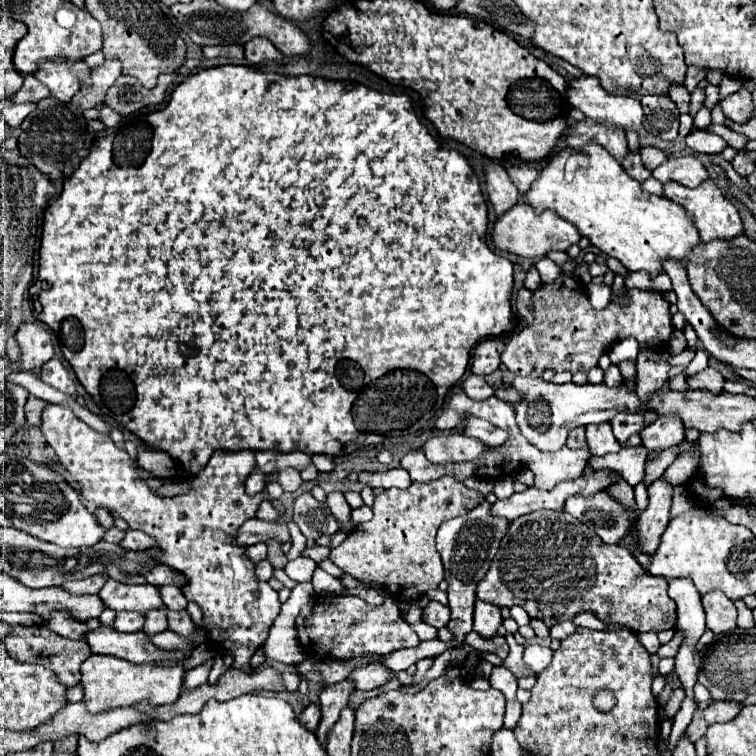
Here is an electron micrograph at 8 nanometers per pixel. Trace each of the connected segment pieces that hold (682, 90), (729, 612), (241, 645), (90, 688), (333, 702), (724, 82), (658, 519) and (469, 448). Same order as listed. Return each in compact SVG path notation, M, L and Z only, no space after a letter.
M672 85L670 87L669 97L677 105L680 114L689 113L690 94L684 85Z
M719 591L705 593L703 609L707 613L707 627L713 633L729 633L737 627L735 625L737 609L735 609L733 601L729 597L725 597L725 593L719 593Z
M47 405L43 409L43 423L41 423L43 437L57 453L61 465L73 475L73 479L81 485L81 497L87 507L95 509L99 505L107 507L113 517L123 517L131 529L145 531L157 539L157 547L161 549L159 561L169 565L171 569L183 573L187 577L187 585L183 587L183 595L189 601L195 601L205 619L205 627L209 631L211 643L225 651L231 651L235 661L233 667L243 669L251 673L249 659L253 653L265 643L269 627L277 619L281 611L281 601L277 597L277 591L269 587L269 583L257 579L255 575L255 563L251 563L243 551L235 543L235 531L251 517L255 517L255 511L259 503L265 499L263 493L249 497L245 493L245 479L255 467L255 457L251 451L215 451L209 459L209 463L199 471L199 475L191 477L191 491L175 497L161 497L153 493L153 489L145 483L141 477L141 469L133 463L129 453L125 449L119 449L109 435L97 433L87 423L77 419L69 407L63 405Z
M91 655L81 665L81 685L85 689L85 703L91 713L105 707L127 707L137 701L149 701L149 705L175 703L181 695L185 667L183 661L161 661L159 665L143 663L135 665L111 655Z
M345 679L345 681L339 681L339 683L329 685L329 687L323 689L323 693L319 697L319 701L321 701L321 723L315 731L321 745L327 745L327 733L331 731L331 727L339 719L341 709L347 705L353 687L355 685Z
M723 75L723 79L721 79L721 85L719 85L719 89L721 89L721 97L727 97L729 93L735 93L735 91L739 91L743 87L743 81L741 79L737 79L737 77L731 77L731 75Z
M665 477L655 479L647 491L649 491L649 505L645 511L639 513L637 529L639 529L639 539L641 539L641 549L649 555L653 555L659 547L661 535L669 523L669 509L671 509L671 499L673 499L673 485L667 483Z
M459 433L431 437L425 441L421 451L427 455L431 463L457 463L457 461L469 461L475 459L485 445L479 439L465 437Z

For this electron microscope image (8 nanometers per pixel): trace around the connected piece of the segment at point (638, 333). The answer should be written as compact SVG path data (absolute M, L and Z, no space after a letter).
M561 273L553 283L541 285L533 293L533 313L535 323L515 333L501 355L501 361L515 375L527 375L533 369L537 369L539 375L545 369L567 369L571 373L589 371L591 367L597 367L601 355L615 341L635 337L639 345L667 349L673 333L669 303L657 291L631 289L627 291L627 305L609 303L599 311L589 303L589 297L585 289L579 287L579 281L569 273Z

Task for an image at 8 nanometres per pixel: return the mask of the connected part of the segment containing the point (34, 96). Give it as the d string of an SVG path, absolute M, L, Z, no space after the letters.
M25 75L25 83L23 87L11 97L11 101L15 103L37 103L41 99L49 97L49 89L45 85L41 85L33 75Z

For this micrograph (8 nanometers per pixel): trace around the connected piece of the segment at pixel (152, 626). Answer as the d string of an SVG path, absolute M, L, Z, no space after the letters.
M155 609L155 611L145 613L145 633L147 635L153 635L153 633L159 633L165 629L167 629L167 617L163 611Z

